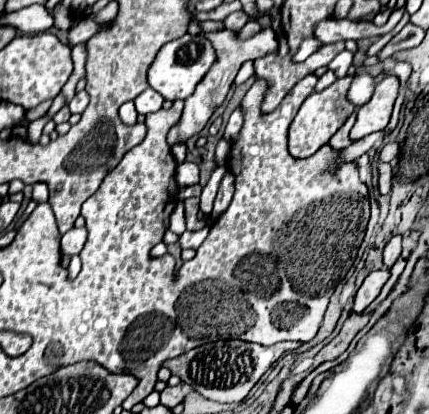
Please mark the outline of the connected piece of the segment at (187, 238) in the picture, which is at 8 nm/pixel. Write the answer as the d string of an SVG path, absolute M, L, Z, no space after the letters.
M210 226L202 228L202 230L198 230L198 232L184 232L184 234L180 236L178 244L180 244L182 248L194 248L194 250L196 250L196 248L204 242L204 238L208 236L208 230L210 230Z

